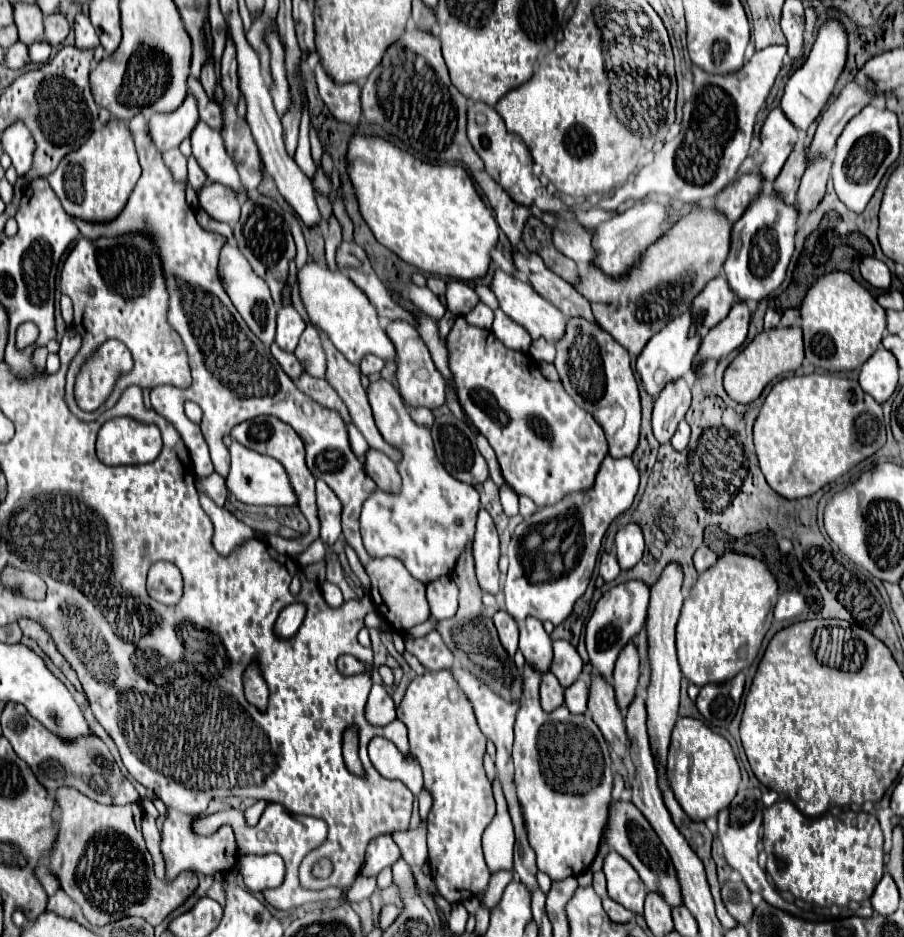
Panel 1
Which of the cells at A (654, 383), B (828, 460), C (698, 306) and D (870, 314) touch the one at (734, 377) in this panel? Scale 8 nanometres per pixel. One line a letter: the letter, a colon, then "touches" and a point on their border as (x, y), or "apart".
A: apart
B: touches (786, 375)
C: apart
D: touches (803, 342)

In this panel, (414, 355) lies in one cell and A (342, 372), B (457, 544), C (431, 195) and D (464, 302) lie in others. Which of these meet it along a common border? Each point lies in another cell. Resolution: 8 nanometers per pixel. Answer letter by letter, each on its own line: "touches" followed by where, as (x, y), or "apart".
A: apart
B: touches (402, 397)
C: apart
D: apart

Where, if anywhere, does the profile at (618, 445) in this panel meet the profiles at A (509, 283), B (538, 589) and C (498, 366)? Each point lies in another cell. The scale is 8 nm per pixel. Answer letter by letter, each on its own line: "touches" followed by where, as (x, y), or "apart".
A: touches (563, 334)
B: touches (618, 457)
C: touches (573, 398)

